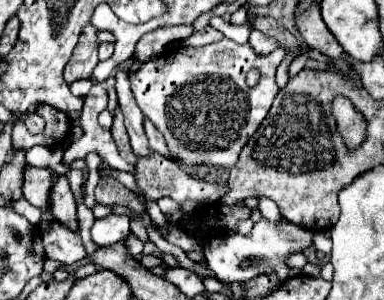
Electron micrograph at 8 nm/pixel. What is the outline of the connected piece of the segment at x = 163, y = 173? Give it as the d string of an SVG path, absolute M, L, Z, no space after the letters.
M151 151L149 157L141 159L137 157L135 163L135 181L139 191L149 199L149 201L159 201L161 197L169 195L173 201L183 203L185 199L193 199L197 203L215 203L221 199L221 195L227 191L225 185L217 185L217 183L207 183L207 181L199 181L193 175L187 175L179 163L173 163L171 159L167 159L165 155L157 155L155 151Z

